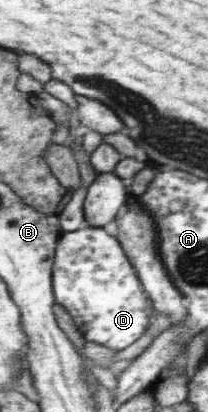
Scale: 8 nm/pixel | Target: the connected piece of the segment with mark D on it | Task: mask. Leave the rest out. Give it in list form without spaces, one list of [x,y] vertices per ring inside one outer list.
[[[85,227],[63,233],[53,257],[53,293],[86,342],[97,342],[120,351],[136,341],[155,314],[144,290],[120,245],[106,231]]]

